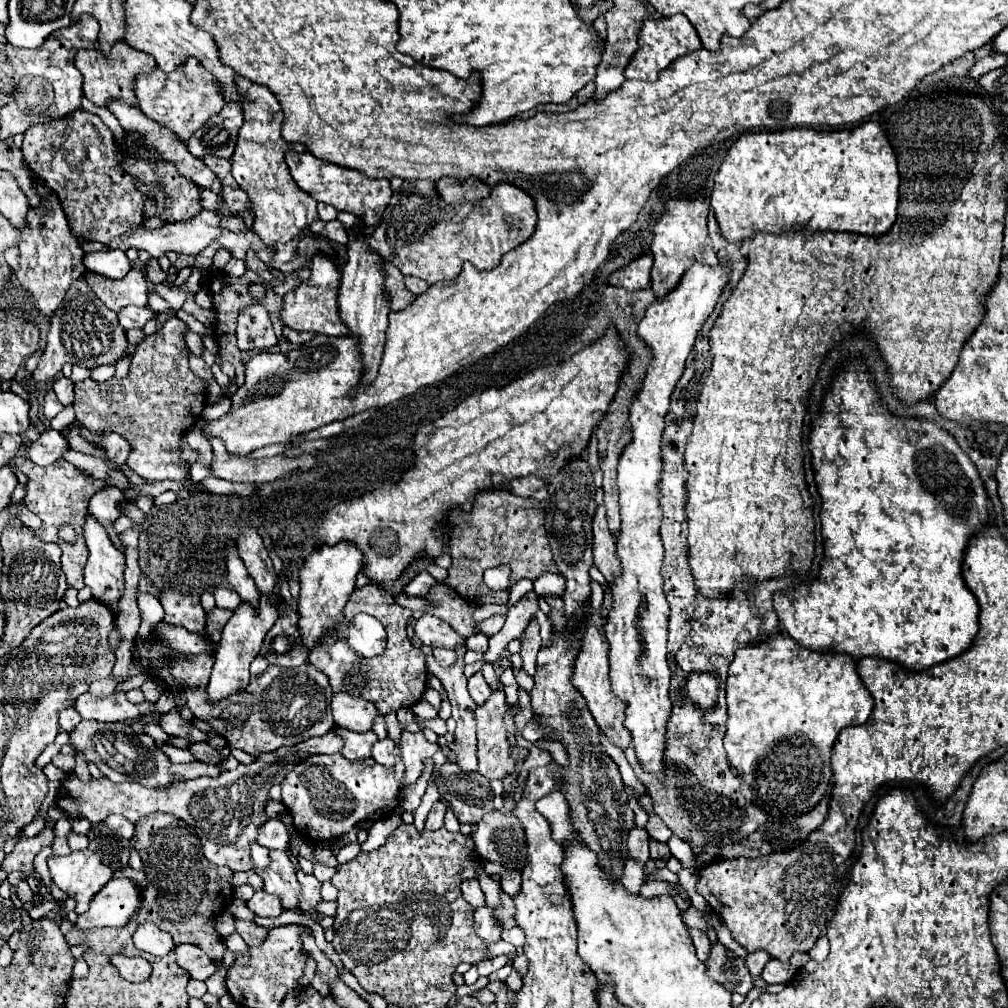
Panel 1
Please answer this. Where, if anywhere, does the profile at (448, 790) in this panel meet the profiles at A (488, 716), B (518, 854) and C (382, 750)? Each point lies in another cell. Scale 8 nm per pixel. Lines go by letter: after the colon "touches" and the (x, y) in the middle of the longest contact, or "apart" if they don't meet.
A: touches (482, 776)
B: touches (483, 813)
C: apart

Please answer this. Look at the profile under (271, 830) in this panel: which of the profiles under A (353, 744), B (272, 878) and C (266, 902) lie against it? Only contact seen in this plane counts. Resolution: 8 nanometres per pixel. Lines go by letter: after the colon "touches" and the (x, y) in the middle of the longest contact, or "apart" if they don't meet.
A: apart
B: touches (277, 849)
C: apart

